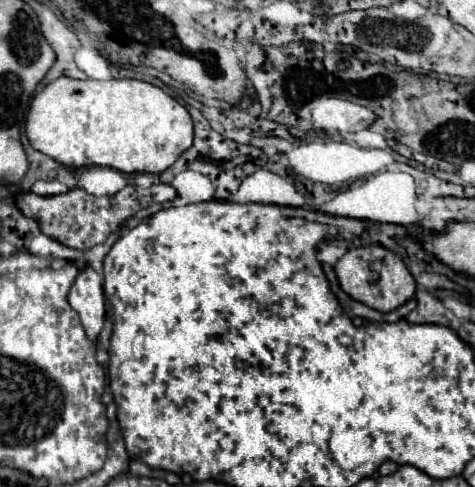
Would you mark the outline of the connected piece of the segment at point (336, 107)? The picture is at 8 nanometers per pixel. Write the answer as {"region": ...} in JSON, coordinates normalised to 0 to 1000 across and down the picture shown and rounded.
{"region":[[[678,195],[665,203],[657,248],[665,257],[665,269],[712,277],[712,273],[775,265],[792,248],[792,236],[754,211]]]}

